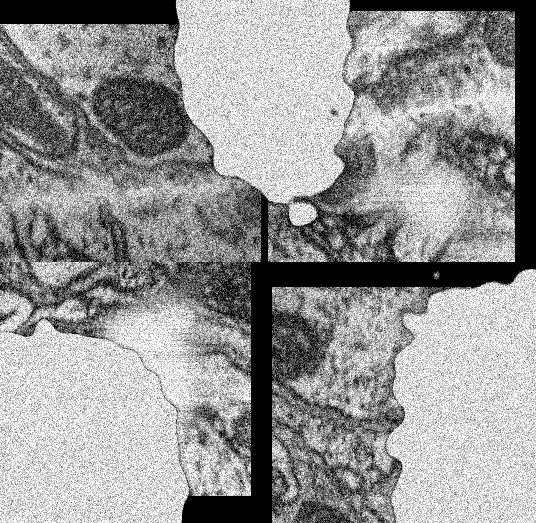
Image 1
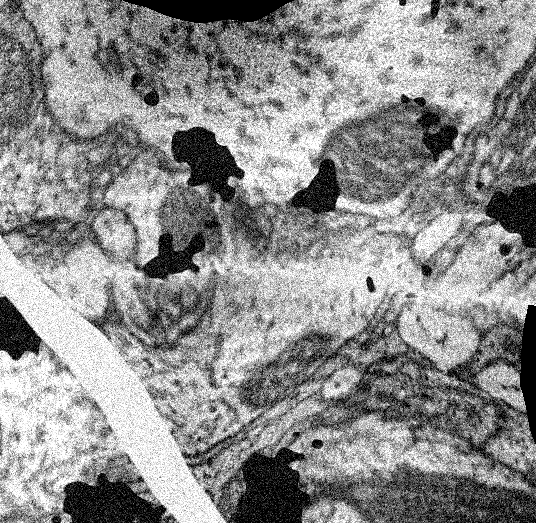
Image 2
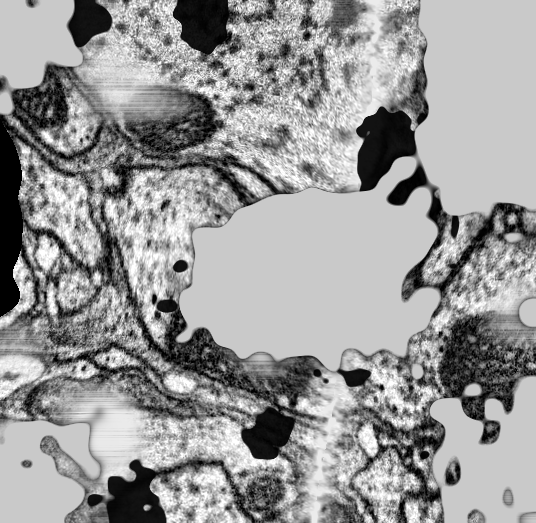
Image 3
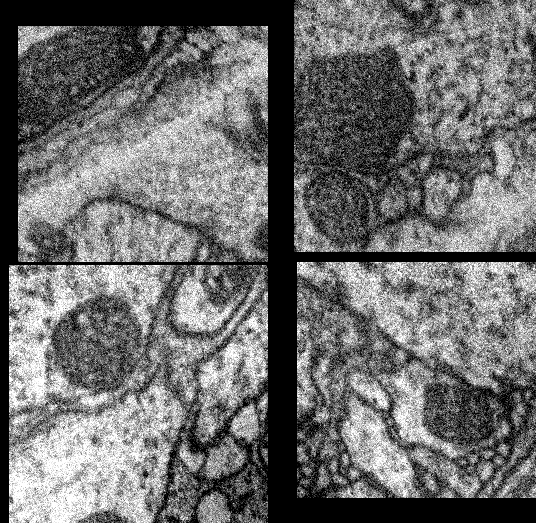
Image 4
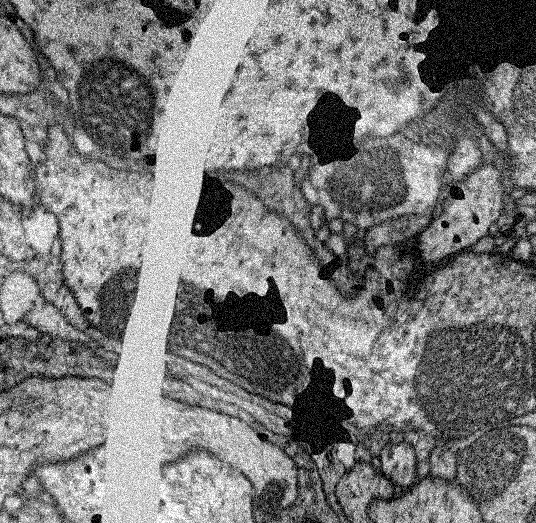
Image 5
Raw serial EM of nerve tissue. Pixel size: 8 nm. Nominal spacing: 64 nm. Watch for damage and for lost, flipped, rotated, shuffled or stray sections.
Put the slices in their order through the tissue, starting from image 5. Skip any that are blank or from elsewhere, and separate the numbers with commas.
5, 4, 3, 1, 2

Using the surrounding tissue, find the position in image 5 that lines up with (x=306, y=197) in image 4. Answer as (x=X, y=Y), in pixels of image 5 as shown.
(x=520, y=456)

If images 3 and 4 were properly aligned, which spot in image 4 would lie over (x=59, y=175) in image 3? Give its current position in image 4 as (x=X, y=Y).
(x=220, y=364)

